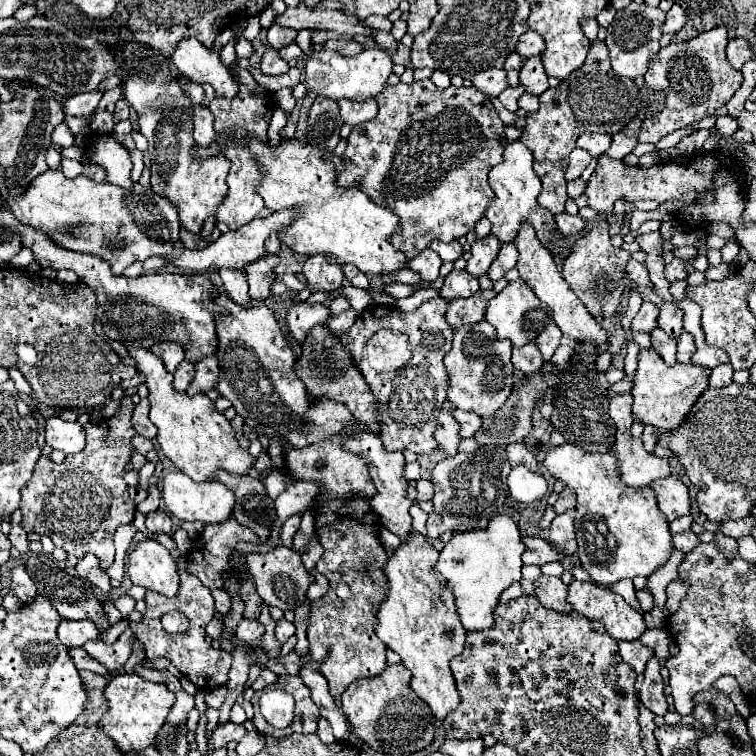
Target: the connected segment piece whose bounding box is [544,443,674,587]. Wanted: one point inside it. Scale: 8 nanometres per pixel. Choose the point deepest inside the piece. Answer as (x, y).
(621, 533)

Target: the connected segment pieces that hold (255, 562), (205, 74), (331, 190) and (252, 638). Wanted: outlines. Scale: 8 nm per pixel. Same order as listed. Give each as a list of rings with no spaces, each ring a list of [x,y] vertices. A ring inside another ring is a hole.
[[[276,545],[268,553],[250,553],[246,557],[246,565],[248,565],[250,579],[254,581],[262,601],[266,601],[270,607],[280,607],[282,611],[300,605],[304,601],[308,585],[314,581],[314,577],[304,569],[300,553],[296,553],[286,545]]]
[[[186,37],[176,45],[172,63],[192,83],[210,83],[216,89],[216,95],[234,97],[238,93],[236,81],[220,61],[220,53],[206,49],[194,37]]]
[[[252,139],[250,151],[258,155],[258,161],[266,167],[266,177],[256,189],[266,207],[270,211],[294,205],[304,207],[304,215],[280,233],[280,241],[284,241],[290,249],[300,255],[330,255],[336,263],[352,263],[364,275],[372,277],[394,275],[408,265],[408,257],[390,243],[390,237],[400,229],[396,213],[376,205],[360,187],[342,189],[336,185],[334,163],[326,161],[320,149],[300,143],[298,139],[284,139],[278,151],[272,151],[268,145]]]
[[[242,619],[236,627],[236,637],[240,637],[242,641],[248,641],[248,643],[260,641],[262,635],[264,635],[264,625],[256,619]]]

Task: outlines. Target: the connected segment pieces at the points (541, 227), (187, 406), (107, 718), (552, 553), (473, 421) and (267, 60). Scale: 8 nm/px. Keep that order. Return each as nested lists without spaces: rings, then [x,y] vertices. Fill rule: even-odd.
[[[502,137],[502,147],[504,147],[504,161],[494,165],[488,173],[488,181],[492,185],[492,191],[496,193],[496,199],[488,205],[486,209],[486,217],[492,223],[492,235],[496,235],[500,241],[512,241],[520,229],[522,221],[530,221],[536,229],[538,239],[542,241],[542,245],[554,255],[558,251],[570,251],[568,241],[564,241],[564,235],[556,229],[554,223],[554,215],[540,207],[536,197],[540,193],[540,177],[536,175],[532,163],[532,151],[528,147],[524,147],[524,143],[520,139],[516,141],[508,141],[506,137]]]
[[[128,347],[128,353],[130,357],[136,359],[138,375],[146,379],[144,383],[150,389],[148,393],[148,401],[152,403],[150,421],[154,421],[158,429],[156,439],[162,447],[162,453],[180,471],[190,475],[194,481],[206,481],[216,479],[216,469],[226,469],[234,475],[244,475],[254,465],[254,457],[238,445],[230,421],[226,421],[226,417],[216,411],[208,395],[196,393],[194,397],[190,397],[186,391],[184,393],[176,391],[172,387],[172,373],[166,371],[160,357],[154,355],[150,349]]]
[[[122,673],[122,675],[114,675],[110,679],[110,683],[104,689],[104,695],[108,693],[108,711],[106,715],[100,719],[100,727],[102,731],[114,739],[114,743],[118,745],[118,749],[122,753],[128,751],[142,751],[148,745],[154,743],[156,733],[160,731],[160,727],[166,721],[166,715],[170,713],[172,705],[174,705],[174,695],[166,689],[164,683],[152,683],[146,681],[138,675],[130,675],[130,673]]]
[[[524,535],[522,537],[524,545],[528,547],[524,553],[524,563],[526,565],[546,565],[550,561],[560,561],[560,551],[546,539],[542,537],[532,537],[532,535]]]
[[[454,409],[454,417],[460,423],[460,435],[462,437],[474,437],[482,425],[482,417],[476,417],[476,413]]]
[[[268,47],[262,55],[262,63],[260,63],[260,71],[264,75],[284,75],[288,73],[288,63],[278,55],[278,49]]]

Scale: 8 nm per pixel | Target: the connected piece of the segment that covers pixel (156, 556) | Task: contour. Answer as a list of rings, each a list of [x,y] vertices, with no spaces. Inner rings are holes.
[[[156,539],[138,541],[128,555],[128,575],[134,585],[158,591],[166,597],[178,593],[176,561]]]

